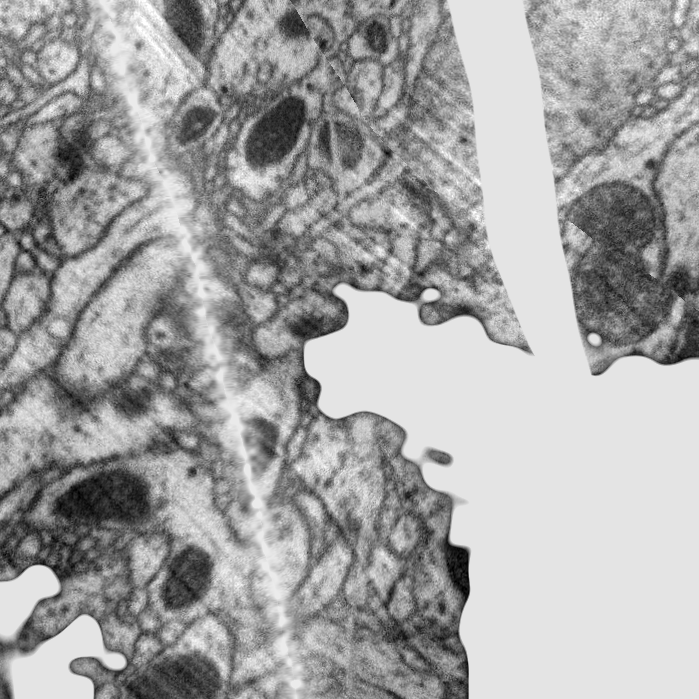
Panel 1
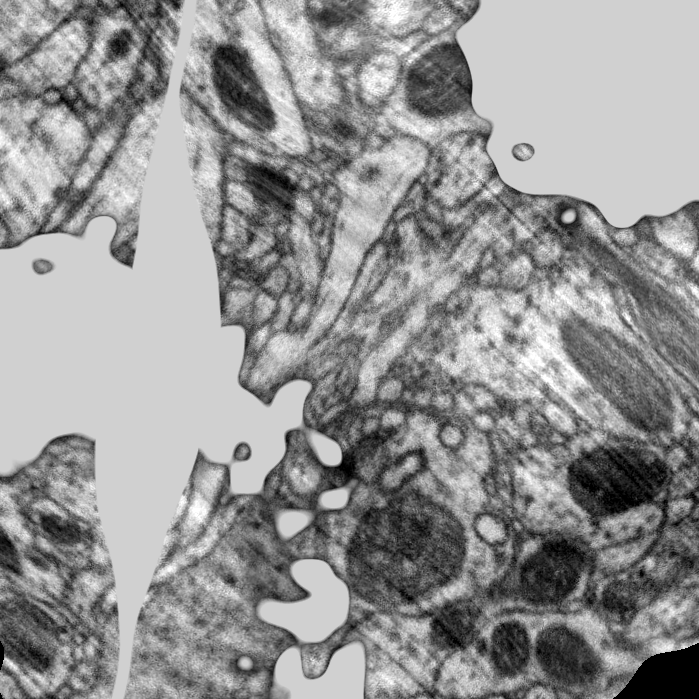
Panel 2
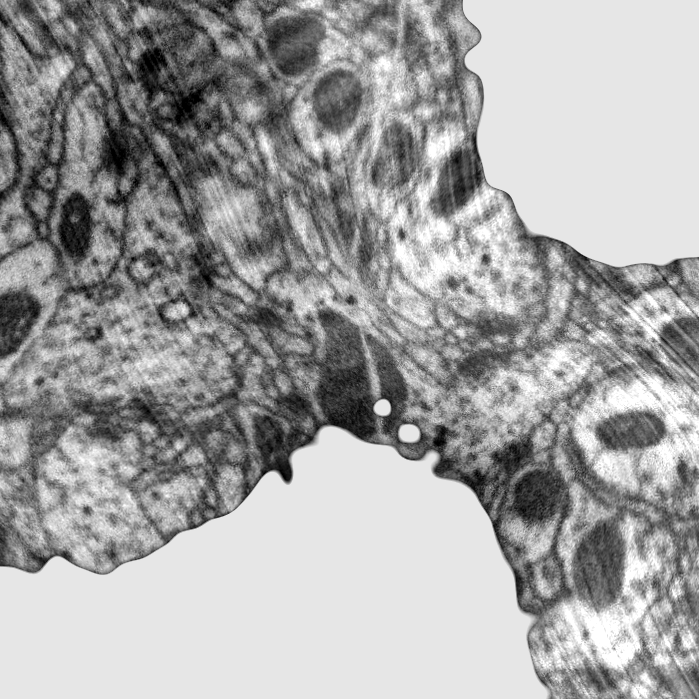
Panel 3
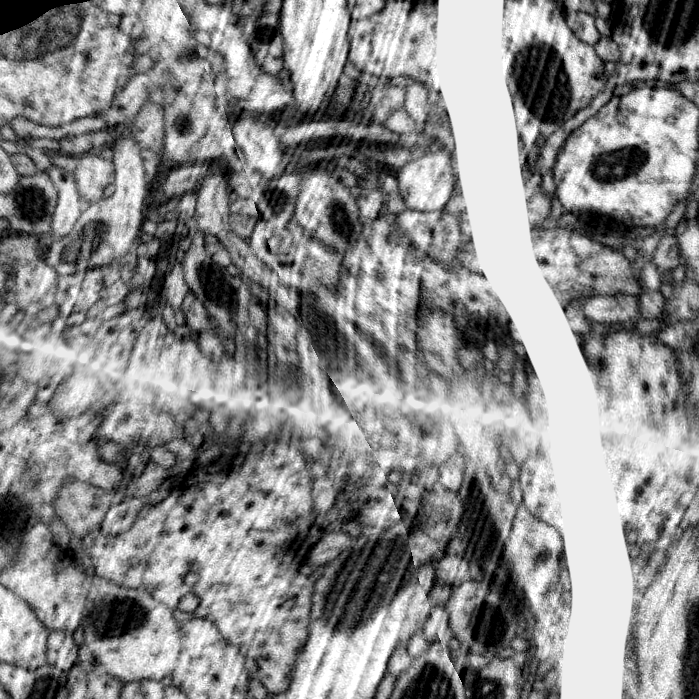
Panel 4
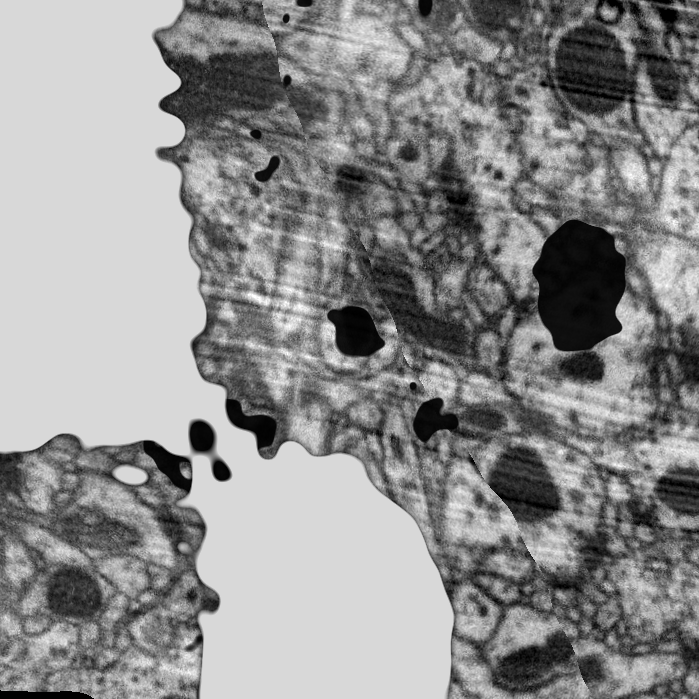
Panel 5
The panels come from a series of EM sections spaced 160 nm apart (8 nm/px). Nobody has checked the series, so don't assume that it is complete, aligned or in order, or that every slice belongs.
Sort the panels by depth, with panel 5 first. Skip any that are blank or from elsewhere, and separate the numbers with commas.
5, 4, 3, 2, 1

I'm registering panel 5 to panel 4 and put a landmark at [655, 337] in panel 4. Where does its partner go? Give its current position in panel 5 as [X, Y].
[533, 189]

